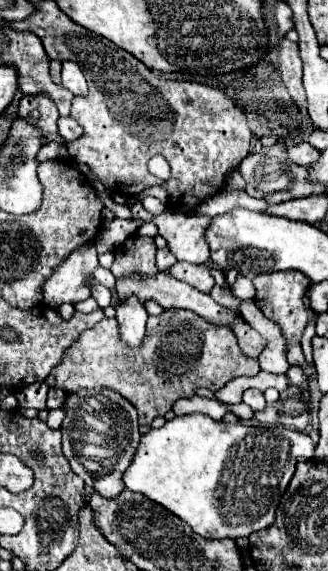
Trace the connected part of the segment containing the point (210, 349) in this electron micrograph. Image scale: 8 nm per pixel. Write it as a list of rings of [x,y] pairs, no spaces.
[[[164,311],[158,317],[150,317],[148,323],[148,343],[142,345],[142,351],[130,351],[118,335],[118,322],[116,319],[102,319],[98,327],[92,327],[78,339],[78,345],[70,347],[70,355],[66,355],[66,361],[62,361],[50,375],[46,377],[46,383],[54,389],[62,389],[66,393],[78,393],[84,389],[110,389],[124,399],[128,399],[136,411],[140,425],[150,425],[152,419],[166,415],[172,405],[182,397],[194,397],[198,387],[206,387],[210,391],[220,391],[230,379],[246,375],[254,377],[258,375],[260,365],[256,359],[246,359],[236,343],[236,337],[232,331],[226,331],[226,327],[214,327],[212,323],[206,323],[200,319],[200,315],[194,315],[190,311]]]

